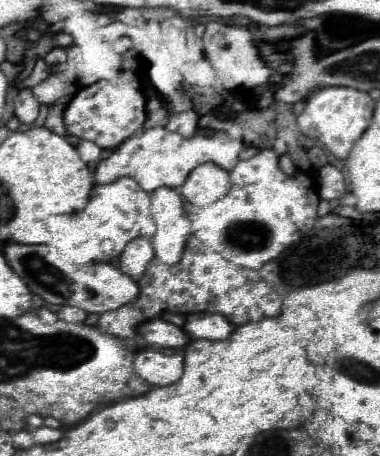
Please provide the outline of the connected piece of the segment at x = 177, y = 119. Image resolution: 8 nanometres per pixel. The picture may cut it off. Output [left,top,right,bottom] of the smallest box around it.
[166,110,198,138]

